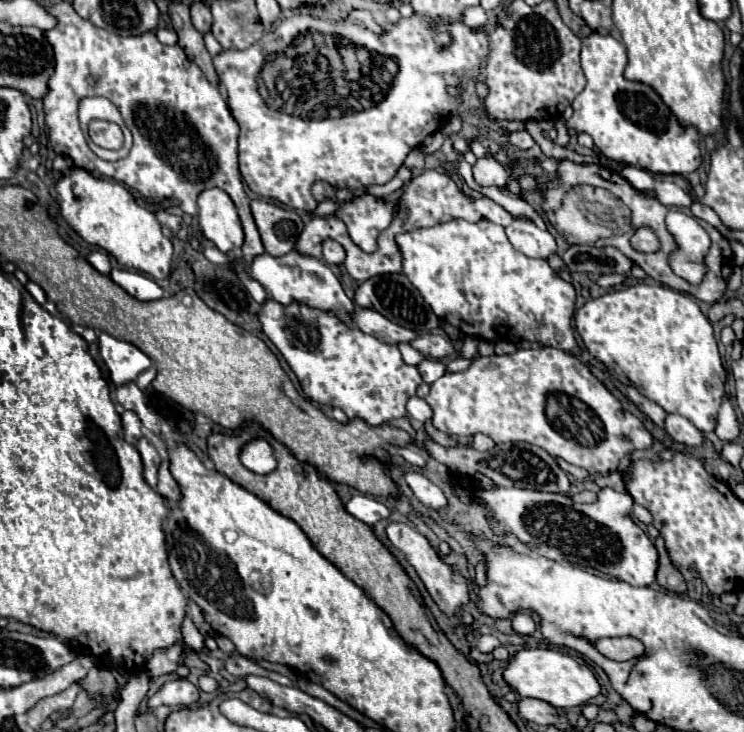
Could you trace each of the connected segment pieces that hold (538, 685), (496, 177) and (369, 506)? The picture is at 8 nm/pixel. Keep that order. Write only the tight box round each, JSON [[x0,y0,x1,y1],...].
[[503,648,601,709],[473,155,507,187],[345,495,391,525]]

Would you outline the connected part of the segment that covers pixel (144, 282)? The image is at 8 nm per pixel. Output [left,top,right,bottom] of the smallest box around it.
[111,269,163,301]

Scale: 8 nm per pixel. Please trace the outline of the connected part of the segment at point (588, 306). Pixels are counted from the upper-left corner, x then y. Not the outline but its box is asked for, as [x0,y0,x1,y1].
[575,281,727,433]

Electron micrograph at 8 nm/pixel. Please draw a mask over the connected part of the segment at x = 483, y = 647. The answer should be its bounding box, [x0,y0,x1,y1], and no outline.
[477,635,499,653]

